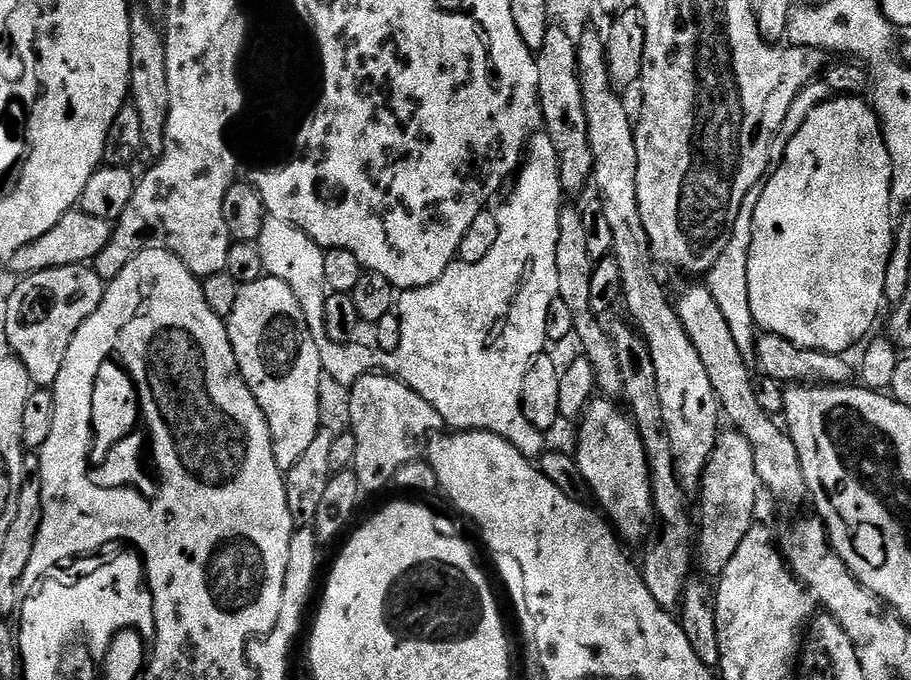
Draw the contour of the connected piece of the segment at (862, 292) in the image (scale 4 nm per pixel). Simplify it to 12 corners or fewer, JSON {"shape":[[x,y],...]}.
{"shape":[[817,103],[764,180],[757,329],[847,353],[885,303],[879,116]]}

